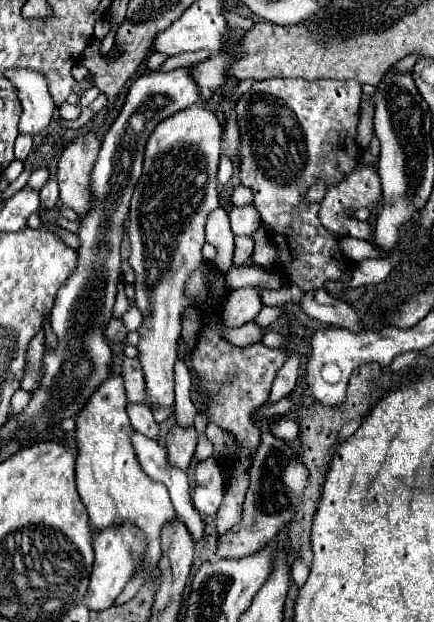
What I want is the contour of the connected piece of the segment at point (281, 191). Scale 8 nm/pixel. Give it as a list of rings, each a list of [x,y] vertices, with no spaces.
[[[270,78],[262,82],[252,79],[240,81],[231,93],[221,94],[235,101],[234,112],[242,132],[242,158],[240,158],[240,182],[254,192],[254,206],[262,216],[262,226],[278,246],[278,266],[286,274],[288,282],[302,290],[316,290],[324,282],[342,276],[350,268],[348,260],[338,248],[338,236],[328,232],[320,220],[320,204],[302,204],[304,192],[316,182],[326,180],[338,184],[358,164],[360,148],[356,144],[356,126],[360,112],[360,84],[356,80],[304,80],[304,78]]]

